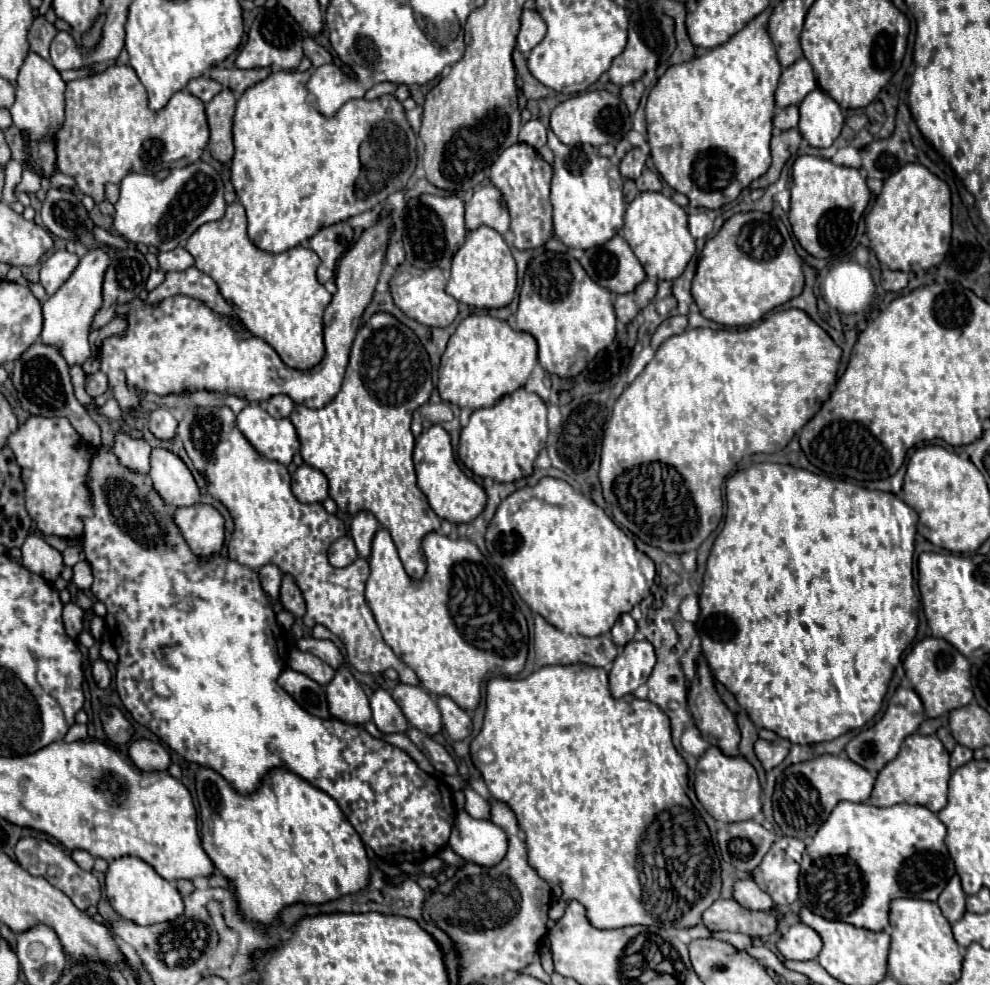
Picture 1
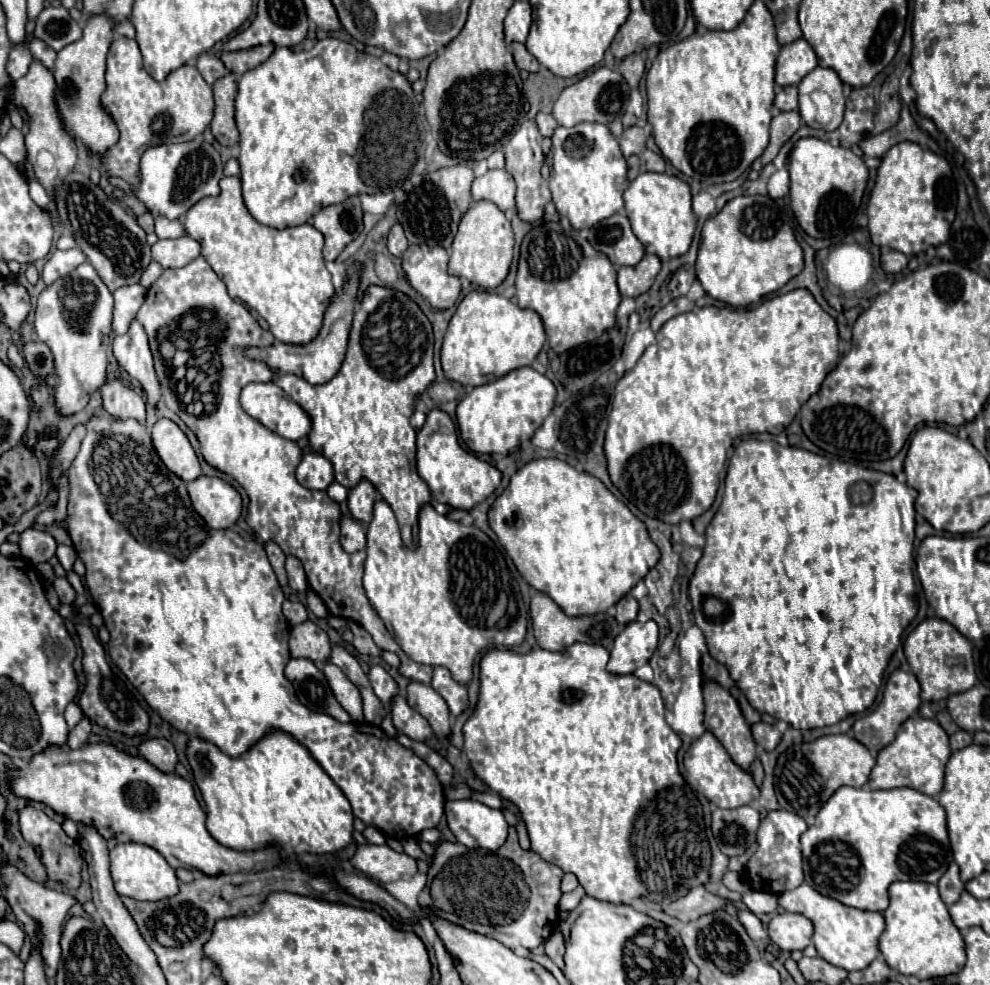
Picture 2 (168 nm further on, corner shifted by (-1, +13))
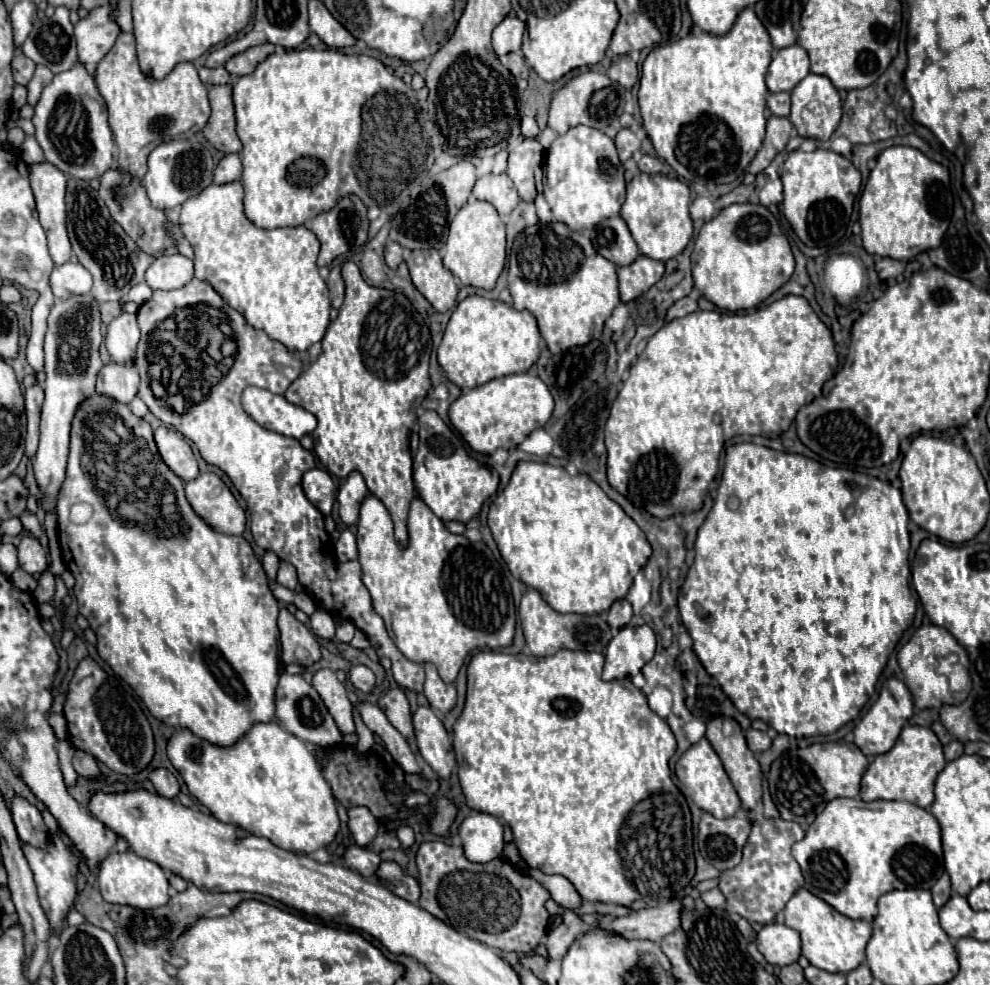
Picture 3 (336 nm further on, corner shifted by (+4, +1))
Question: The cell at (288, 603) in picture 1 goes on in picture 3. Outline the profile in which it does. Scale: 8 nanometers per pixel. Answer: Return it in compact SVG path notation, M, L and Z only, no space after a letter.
M281 561L279 571L277 571L277 583L281 587L295 589L295 585L297 585L297 573L295 573L295 567L289 561Z

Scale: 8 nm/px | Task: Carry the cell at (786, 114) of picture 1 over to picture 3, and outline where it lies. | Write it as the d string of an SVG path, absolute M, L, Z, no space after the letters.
M771 93L767 99L767 107L773 115L777 117L787 117L789 115L789 93Z

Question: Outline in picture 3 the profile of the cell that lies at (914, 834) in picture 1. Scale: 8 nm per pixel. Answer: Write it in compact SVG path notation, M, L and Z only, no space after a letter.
M833 799L825 811L809 825L805 837L793 845L793 857L801 865L805 889L827 901L839 913L851 919L873 921L877 915L877 899L893 889L931 889L943 875L943 851L937 819L923 807L909 801L871 801Z

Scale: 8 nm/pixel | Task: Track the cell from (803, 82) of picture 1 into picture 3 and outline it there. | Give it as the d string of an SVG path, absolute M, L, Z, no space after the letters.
M795 43L775 51L767 71L767 87L771 93L791 91L807 75L809 75L807 51Z

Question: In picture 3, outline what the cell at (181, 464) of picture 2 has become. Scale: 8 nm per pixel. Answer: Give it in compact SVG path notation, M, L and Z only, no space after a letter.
M169 427L155 429L155 443L159 447L159 453L161 453L163 461L183 481L191 481L199 475L197 459L193 455L191 447L177 431L173 431Z

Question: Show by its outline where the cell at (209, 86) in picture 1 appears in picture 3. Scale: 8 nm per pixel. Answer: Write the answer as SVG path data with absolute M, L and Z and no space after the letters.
M217 67L217 69L199 69L199 77L203 83L207 85L223 85L223 83L231 83L231 75L225 71L225 67Z

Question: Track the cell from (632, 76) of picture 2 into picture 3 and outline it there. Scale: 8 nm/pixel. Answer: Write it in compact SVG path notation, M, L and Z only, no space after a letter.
M623 55L619 57L609 69L607 69L607 75L609 79L621 83L623 87L631 89L633 83L639 79L639 71L637 71L637 63L629 57L629 55Z

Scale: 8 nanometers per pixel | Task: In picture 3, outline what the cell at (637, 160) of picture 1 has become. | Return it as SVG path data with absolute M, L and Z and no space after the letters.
M619 129L617 137L615 137L615 145L617 145L621 161L627 161L641 147L641 141L635 137L635 133L631 129Z

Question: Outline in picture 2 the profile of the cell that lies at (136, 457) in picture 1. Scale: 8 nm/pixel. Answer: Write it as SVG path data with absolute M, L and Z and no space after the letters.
M120 379L108 381L102 387L104 409L114 415L116 419L136 419L138 423L146 423L146 403L144 399L134 393L132 387L124 387Z

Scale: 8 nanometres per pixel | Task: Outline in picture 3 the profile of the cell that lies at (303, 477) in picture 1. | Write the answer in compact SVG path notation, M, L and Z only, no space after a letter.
M311 469L303 475L303 491L307 499L323 513L329 515L335 503L335 483L329 471L325 469Z

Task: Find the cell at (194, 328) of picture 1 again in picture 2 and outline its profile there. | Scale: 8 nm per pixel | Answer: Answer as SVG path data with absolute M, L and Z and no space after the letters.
M352 271L344 283L344 287L340 291L336 291L336 295L332 297L326 315L324 315L324 327L320 329L318 337L308 343L308 345L286 345L280 341L274 341L268 347L248 347L244 349L244 355L248 359L258 359L262 363L266 363L272 371L280 371L280 373L292 373L298 377L304 377L306 381L314 383L314 385L322 385L328 383L342 365L342 359L346 355L346 345L348 345L348 333L350 333L350 323L354 317L354 305L358 303L358 285L360 285L360 273Z

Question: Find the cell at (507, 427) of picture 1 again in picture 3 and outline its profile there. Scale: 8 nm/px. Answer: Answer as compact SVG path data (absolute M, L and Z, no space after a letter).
M515 373L491 379L459 395L449 407L453 427L463 435L473 451L491 455L495 449L515 449L533 429L543 427L553 413L553 397L547 385L529 373Z

